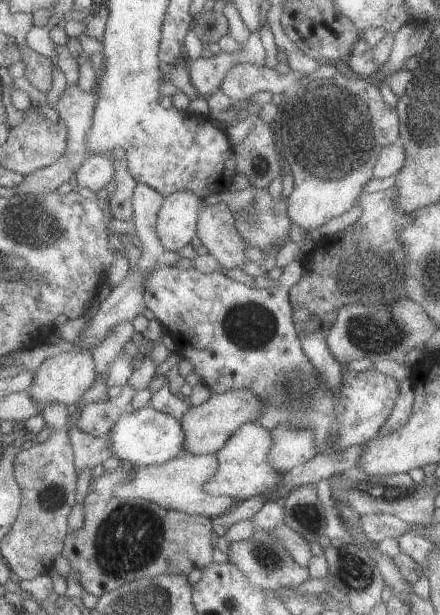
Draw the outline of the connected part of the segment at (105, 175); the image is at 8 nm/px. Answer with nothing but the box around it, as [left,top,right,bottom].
[77,155,116,191]

